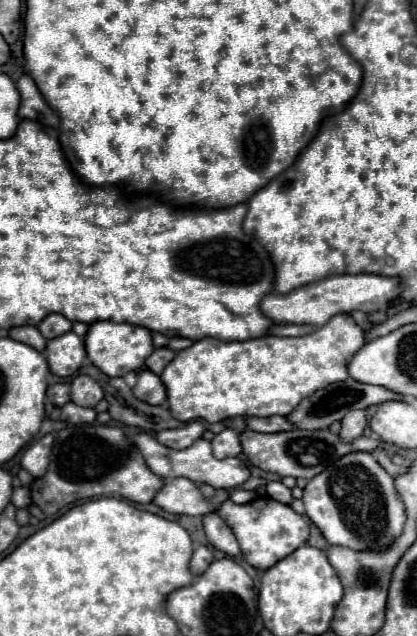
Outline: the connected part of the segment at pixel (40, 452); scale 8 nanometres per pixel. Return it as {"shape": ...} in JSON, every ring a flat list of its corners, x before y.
{"shape":[[36,441,30,445,24,455,22,455,22,469,26,469,32,477,42,477,48,467,48,455,50,455,50,445,44,445,42,441]]}

